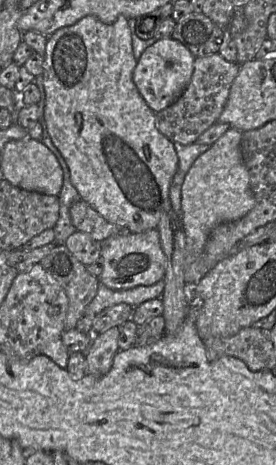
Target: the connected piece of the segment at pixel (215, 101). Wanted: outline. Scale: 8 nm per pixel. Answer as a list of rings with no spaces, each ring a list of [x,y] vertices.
[[[219,53],[197,57],[191,80],[179,98],[156,113],[158,130],[172,142],[189,145],[218,121],[228,100],[230,88],[240,65],[226,61]]]

